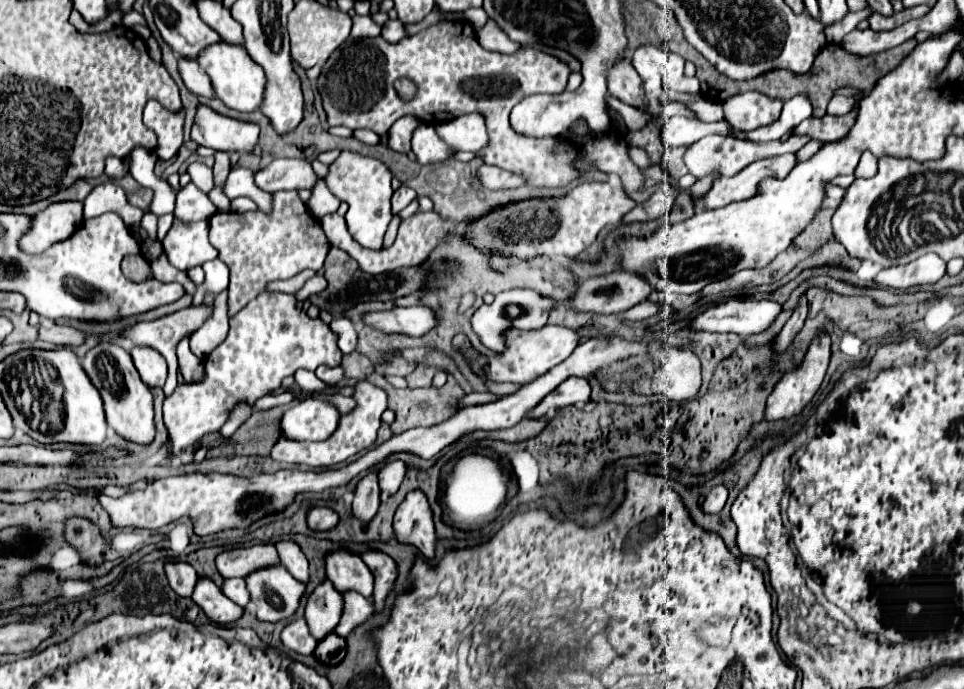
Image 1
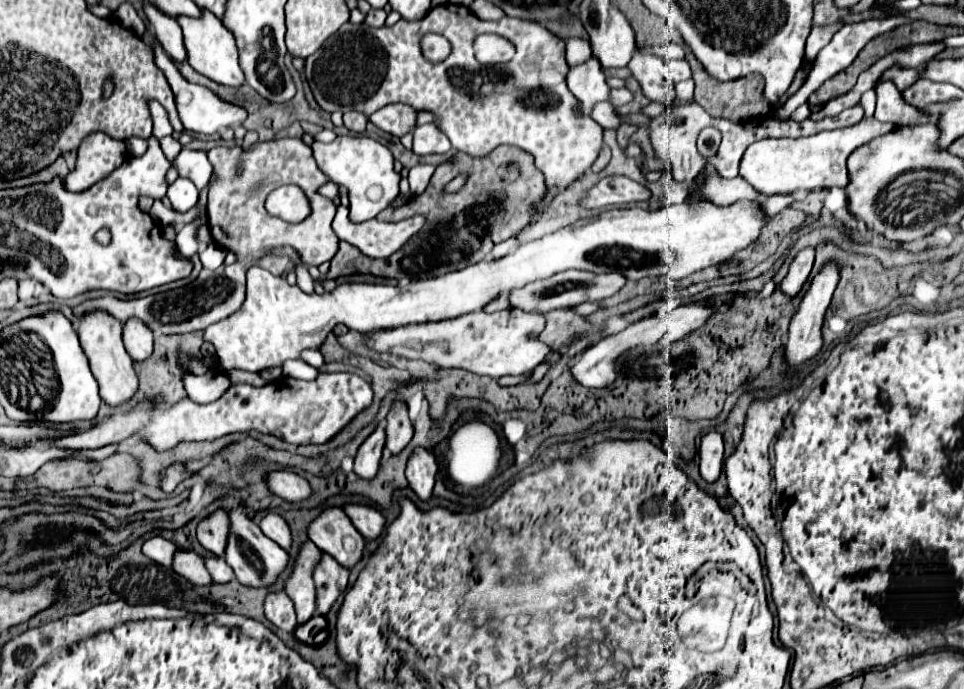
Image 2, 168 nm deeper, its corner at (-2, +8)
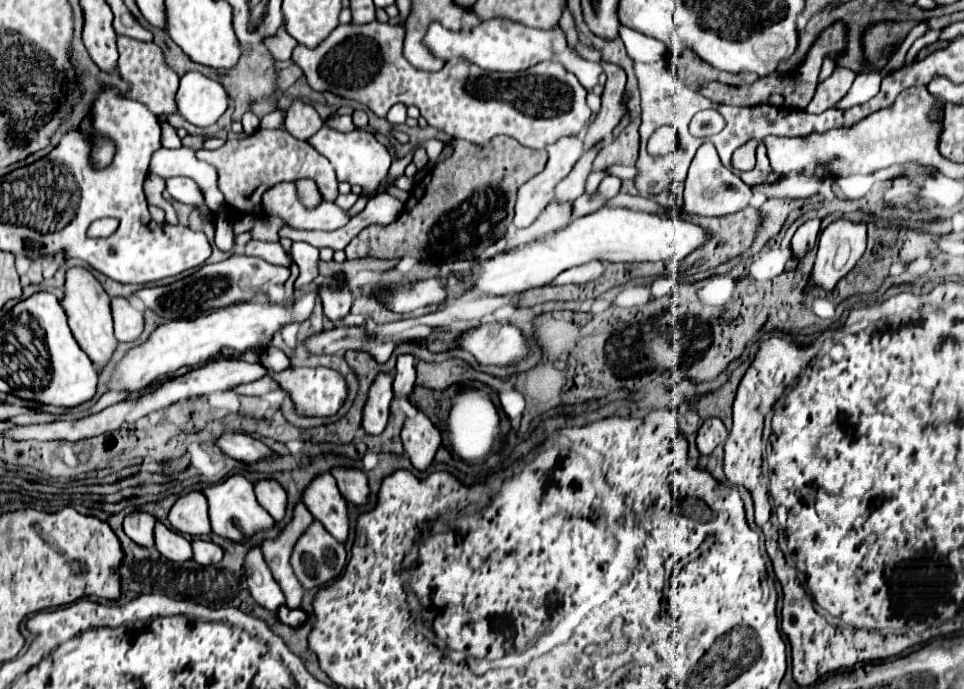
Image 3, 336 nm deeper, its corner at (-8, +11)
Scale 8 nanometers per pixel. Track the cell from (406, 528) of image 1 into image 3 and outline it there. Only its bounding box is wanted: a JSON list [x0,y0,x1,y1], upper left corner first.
[402,411,442,471]

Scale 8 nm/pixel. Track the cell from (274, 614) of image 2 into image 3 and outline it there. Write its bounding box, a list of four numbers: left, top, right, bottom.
[246,547,286,611]

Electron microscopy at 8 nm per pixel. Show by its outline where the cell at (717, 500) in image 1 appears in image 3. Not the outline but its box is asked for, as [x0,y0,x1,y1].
[696,417,728,455]

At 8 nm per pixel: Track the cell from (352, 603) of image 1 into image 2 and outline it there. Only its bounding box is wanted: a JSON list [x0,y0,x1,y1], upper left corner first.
[312,552,348,614]

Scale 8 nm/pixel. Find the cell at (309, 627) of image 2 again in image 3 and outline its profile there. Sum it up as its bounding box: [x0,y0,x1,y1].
[278,607,308,627]

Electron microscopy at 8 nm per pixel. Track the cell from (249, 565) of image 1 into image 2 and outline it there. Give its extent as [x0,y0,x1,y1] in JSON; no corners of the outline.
[196,510,228,556]

